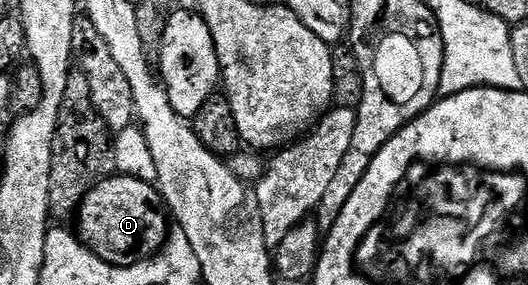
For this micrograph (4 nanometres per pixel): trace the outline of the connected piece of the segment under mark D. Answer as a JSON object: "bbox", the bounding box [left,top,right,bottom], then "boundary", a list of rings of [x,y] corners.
{"bbox":[78,172,170,265],"boundary":[[[117,172],[112,176],[113,178],[101,177],[79,203],[78,238],[110,265],[134,265],[139,258],[151,258],[152,255],[160,253],[169,234],[170,222],[162,209],[162,199],[153,183]]]}

